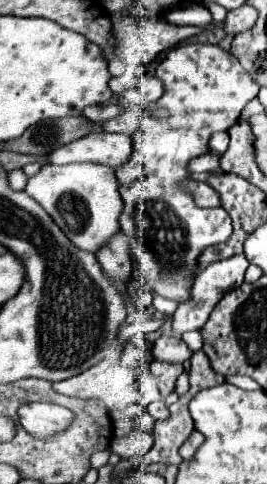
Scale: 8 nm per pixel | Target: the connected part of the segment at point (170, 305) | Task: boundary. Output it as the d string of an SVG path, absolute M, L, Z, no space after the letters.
M153 294L153 306L161 312L161 314L173 314L177 310L177 302L159 294Z

